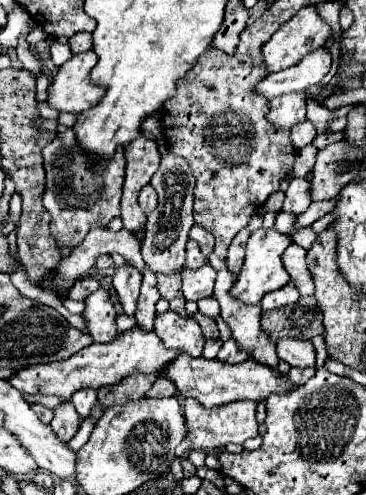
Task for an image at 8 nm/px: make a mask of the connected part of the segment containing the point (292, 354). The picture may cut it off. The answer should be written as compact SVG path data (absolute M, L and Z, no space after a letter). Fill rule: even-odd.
M299 338L277 340L277 356L283 362L297 368L315 366L315 348L309 340L299 340Z

